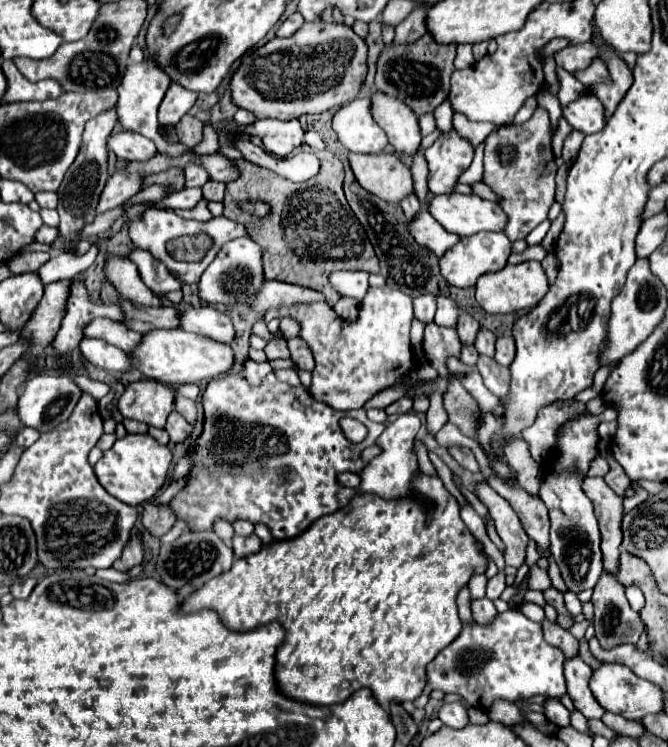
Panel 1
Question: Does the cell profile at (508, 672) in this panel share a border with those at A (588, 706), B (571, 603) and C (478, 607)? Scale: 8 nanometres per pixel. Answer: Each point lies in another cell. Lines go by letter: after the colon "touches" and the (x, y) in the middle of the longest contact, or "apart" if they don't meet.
A: touches (564, 676)
B: apart
C: touches (487, 623)

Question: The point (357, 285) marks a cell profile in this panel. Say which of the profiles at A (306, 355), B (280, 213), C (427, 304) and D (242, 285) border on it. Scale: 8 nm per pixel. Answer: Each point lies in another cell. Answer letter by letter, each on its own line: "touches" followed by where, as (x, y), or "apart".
A: apart
B: touches (342, 270)
C: apart
D: apart

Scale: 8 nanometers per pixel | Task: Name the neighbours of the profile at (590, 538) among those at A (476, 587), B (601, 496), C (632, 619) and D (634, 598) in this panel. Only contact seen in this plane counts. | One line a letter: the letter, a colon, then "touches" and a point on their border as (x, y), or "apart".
A: apart
B: touches (597, 522)
C: touches (598, 579)
D: apart

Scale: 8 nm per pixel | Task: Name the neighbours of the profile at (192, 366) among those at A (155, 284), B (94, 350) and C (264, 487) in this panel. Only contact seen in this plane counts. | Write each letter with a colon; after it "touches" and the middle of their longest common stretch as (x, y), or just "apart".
A: apart
B: touches (130, 361)
C: touches (218, 377)

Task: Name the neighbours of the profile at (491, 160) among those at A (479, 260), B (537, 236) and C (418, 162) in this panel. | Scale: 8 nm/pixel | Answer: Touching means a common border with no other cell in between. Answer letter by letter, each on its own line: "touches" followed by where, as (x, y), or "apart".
A: touches (507, 237)
B: touches (535, 227)
C: apart

